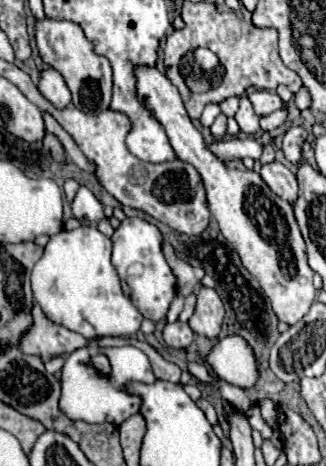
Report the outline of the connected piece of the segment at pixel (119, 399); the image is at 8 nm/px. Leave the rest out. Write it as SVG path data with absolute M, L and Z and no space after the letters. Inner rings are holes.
M126 345L126 347L82 347L76 349L66 357L66 363L62 367L62 393L60 393L60 411L72 419L72 421L86 421L86 423L112 423L120 425L128 417L136 415L140 411L142 399L138 395L130 395L126 391L126 385L130 381L140 383L154 383L156 377L152 373L150 361L144 355L144 351ZM104 353L110 359L110 375L98 373L98 369L92 365L92 357Z

